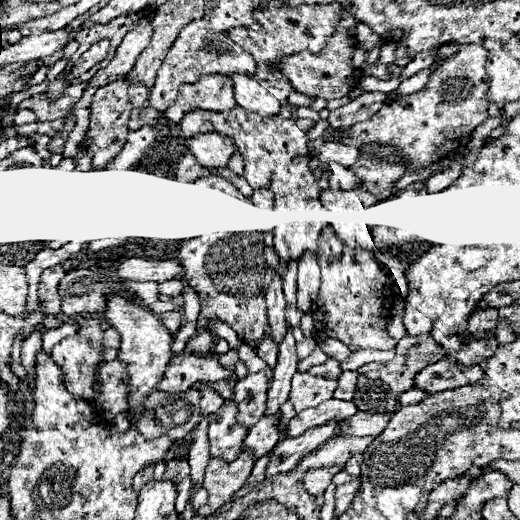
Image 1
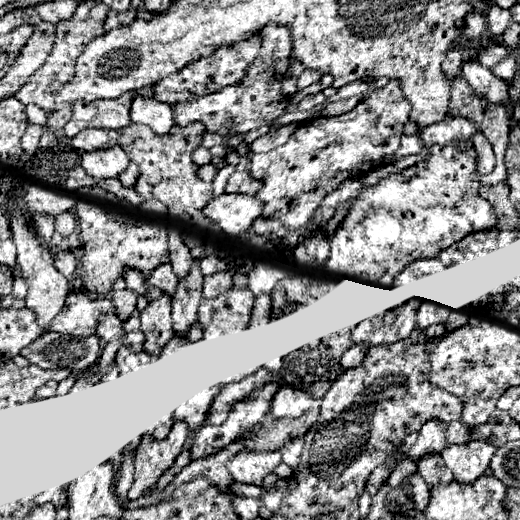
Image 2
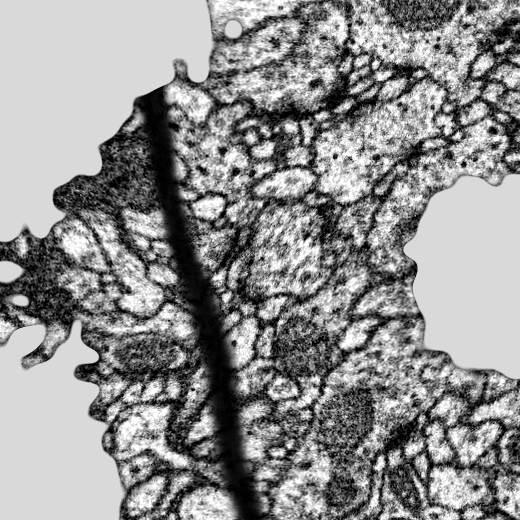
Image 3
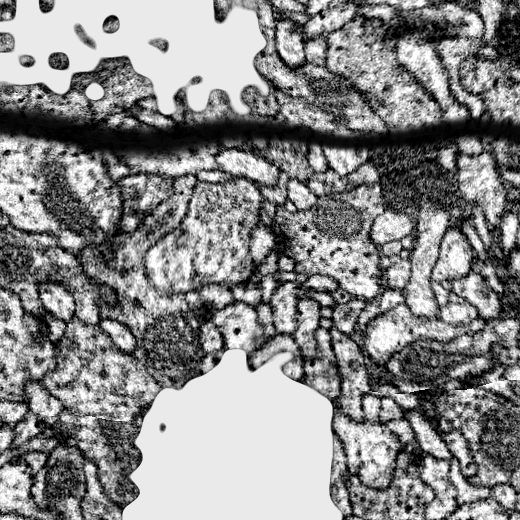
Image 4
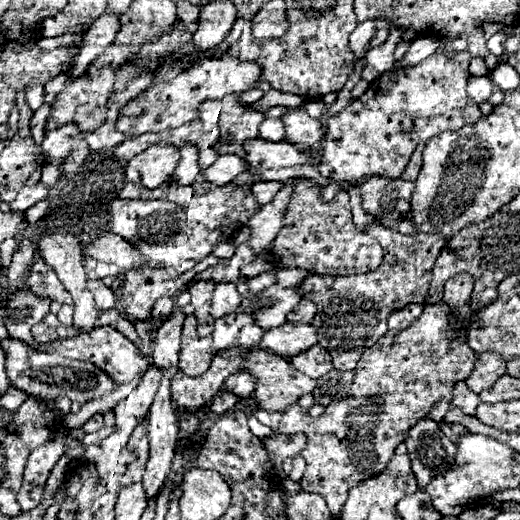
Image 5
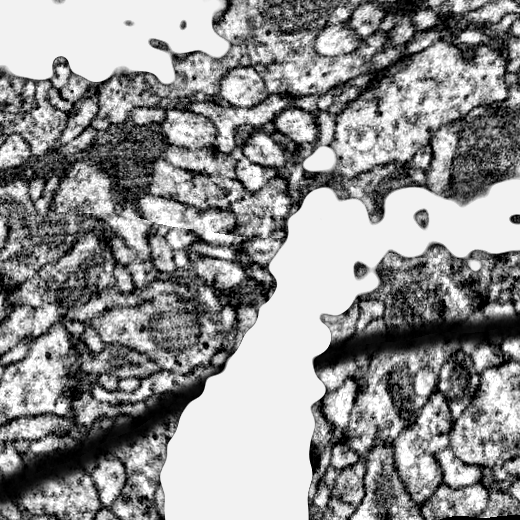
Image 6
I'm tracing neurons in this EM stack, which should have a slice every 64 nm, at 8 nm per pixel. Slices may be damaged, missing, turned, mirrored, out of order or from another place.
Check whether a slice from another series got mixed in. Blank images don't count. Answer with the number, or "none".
none

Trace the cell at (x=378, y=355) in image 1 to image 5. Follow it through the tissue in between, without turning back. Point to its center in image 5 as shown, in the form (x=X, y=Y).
(x=286, y=277)

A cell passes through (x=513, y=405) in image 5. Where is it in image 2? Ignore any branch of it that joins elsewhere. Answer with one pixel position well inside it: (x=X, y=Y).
(x=468, y=461)

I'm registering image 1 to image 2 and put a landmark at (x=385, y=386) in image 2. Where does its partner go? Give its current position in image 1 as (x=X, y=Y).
(x=453, y=422)

